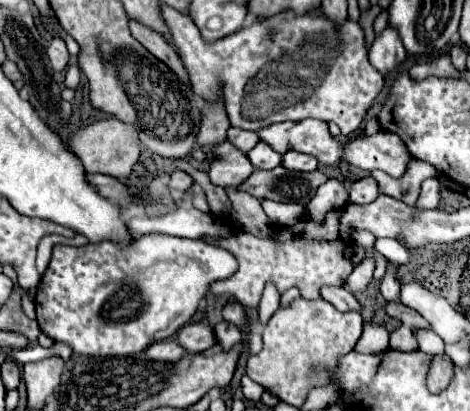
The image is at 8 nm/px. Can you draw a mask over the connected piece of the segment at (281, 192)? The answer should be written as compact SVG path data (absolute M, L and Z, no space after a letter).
M282 165L272 171L256 169L238 189L254 195L256 199L272 199L282 203L308 203L316 189L326 183L326 175L320 171L292 173Z

